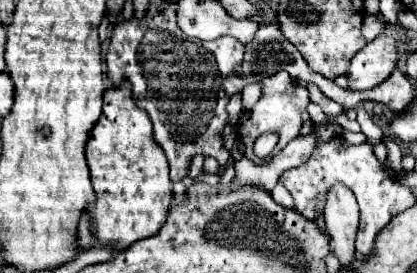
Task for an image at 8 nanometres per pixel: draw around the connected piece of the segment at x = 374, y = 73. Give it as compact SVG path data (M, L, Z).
M379 35L367 43L349 63L347 81L351 91L367 91L383 83L397 63L395 39Z

